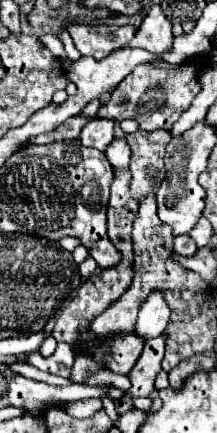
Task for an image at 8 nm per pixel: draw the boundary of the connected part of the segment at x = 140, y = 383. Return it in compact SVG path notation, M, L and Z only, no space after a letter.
M163 331L159 337L149 339L145 343L145 349L143 349L139 361L135 363L135 367L129 373L133 387L127 393L131 397L149 397L149 393L153 391L153 381L155 381L157 373L161 371L161 359L165 353L167 335L169 333Z

